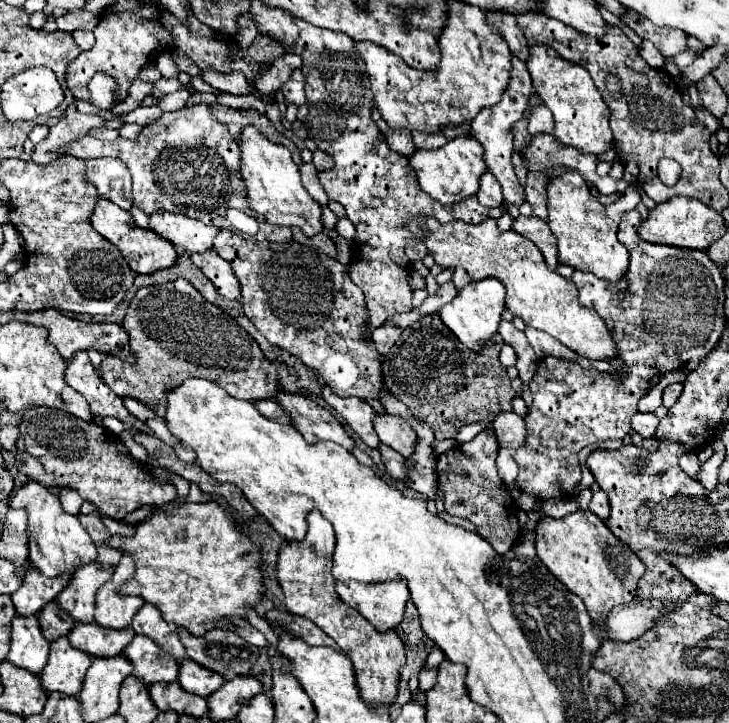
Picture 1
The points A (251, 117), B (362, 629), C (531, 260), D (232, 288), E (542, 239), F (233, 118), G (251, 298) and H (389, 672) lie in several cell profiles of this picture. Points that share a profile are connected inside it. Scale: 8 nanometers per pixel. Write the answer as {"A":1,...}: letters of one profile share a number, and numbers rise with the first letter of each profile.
{"A":1,"B":2,"C":3,"D":4,"E":5,"F":1,"G":6,"H":2}

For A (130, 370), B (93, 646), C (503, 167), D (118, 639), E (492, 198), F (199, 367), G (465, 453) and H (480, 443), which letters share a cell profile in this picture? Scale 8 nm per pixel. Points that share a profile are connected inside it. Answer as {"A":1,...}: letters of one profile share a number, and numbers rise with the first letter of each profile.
{"A":1,"B":2,"C":3,"D":2,"E":4,"F":1,"G":5,"H":5}

